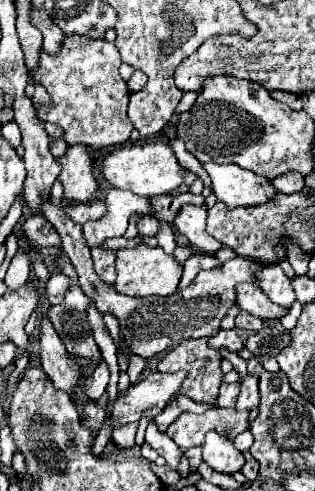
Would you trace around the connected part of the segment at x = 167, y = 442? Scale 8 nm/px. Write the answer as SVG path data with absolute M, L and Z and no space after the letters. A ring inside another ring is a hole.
M151 423L147 427L145 441L167 461L167 467L171 467L173 471L179 471L179 459L181 459L183 451L175 445L175 441L171 441L171 437L167 437L167 433L157 431L157 427Z

